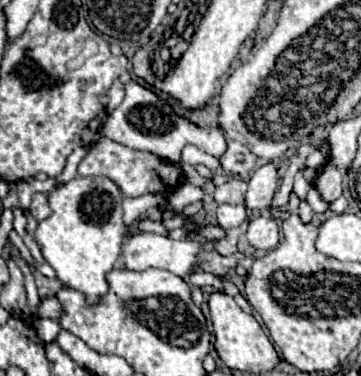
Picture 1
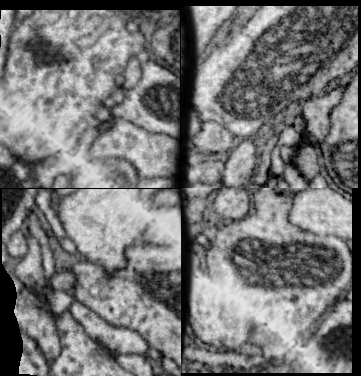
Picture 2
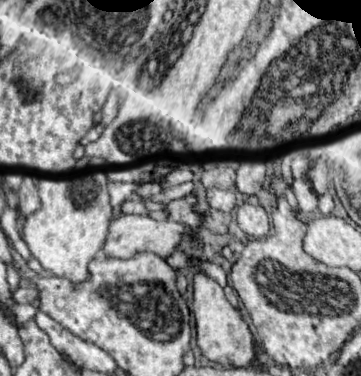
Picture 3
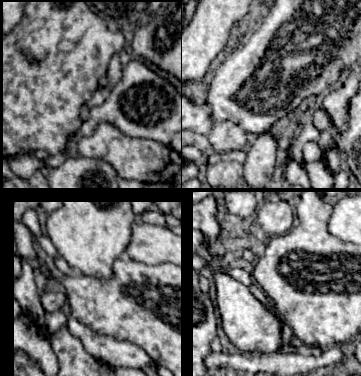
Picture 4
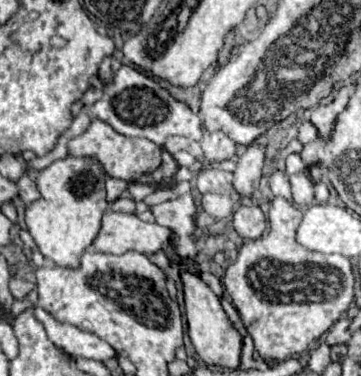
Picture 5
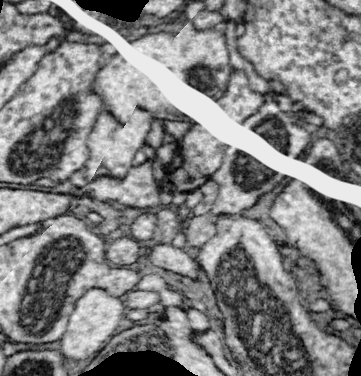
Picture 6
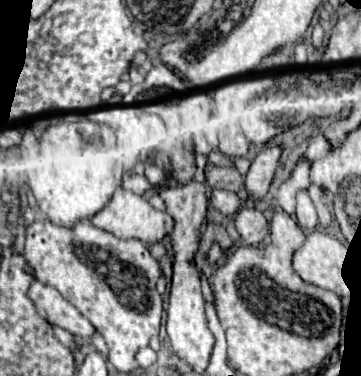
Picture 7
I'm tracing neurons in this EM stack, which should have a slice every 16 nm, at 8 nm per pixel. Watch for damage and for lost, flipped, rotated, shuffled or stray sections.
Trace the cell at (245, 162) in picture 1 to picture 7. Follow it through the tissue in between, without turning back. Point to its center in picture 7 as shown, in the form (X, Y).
(232, 142)

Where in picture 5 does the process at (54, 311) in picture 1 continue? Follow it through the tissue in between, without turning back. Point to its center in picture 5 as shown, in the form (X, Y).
(21, 289)

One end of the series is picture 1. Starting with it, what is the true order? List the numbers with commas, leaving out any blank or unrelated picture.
1, 2, 3, 4, 5, 6, 7

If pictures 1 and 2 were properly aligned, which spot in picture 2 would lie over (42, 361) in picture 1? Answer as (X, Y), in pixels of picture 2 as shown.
(53, 332)

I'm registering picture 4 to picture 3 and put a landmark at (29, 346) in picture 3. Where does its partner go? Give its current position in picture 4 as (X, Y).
(63, 357)

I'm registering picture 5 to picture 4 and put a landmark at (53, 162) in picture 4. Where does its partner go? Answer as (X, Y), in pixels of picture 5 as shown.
(40, 164)

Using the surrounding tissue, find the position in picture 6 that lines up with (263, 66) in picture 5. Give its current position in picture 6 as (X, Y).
(270, 295)

